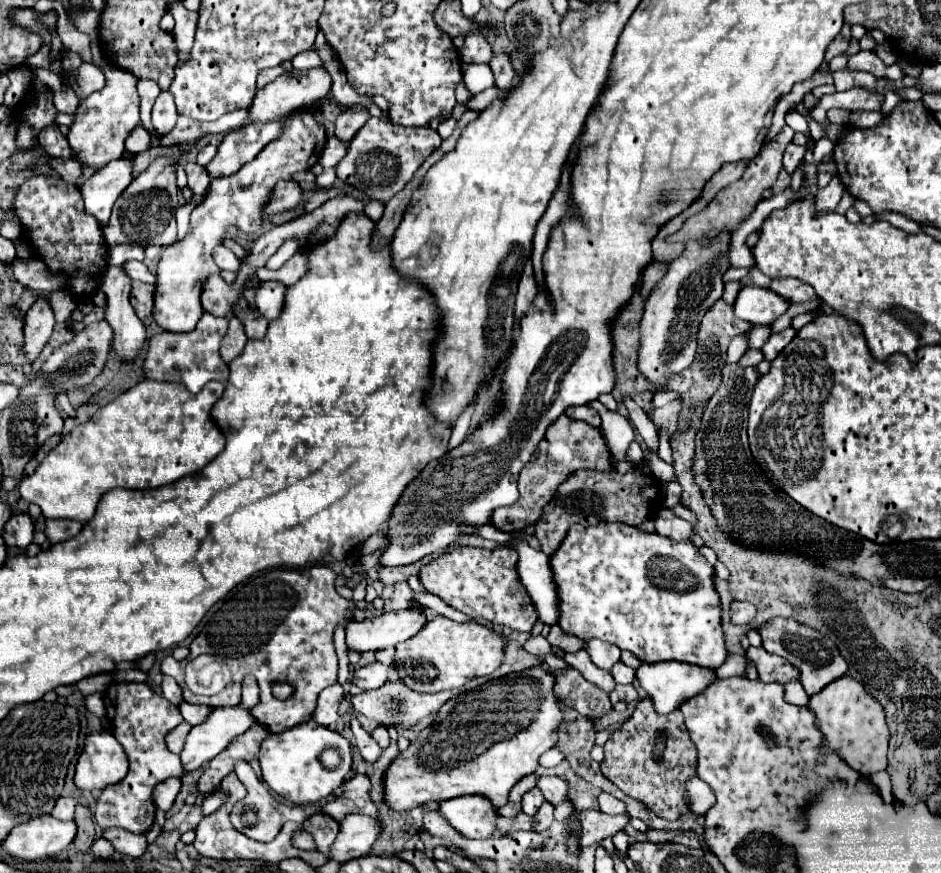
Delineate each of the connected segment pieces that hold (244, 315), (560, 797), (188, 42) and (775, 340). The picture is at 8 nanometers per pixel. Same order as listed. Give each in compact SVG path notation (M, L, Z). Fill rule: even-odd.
M240 299L240 303L236 305L234 315L242 319L242 323L244 323L244 327L246 327L248 339L262 339L262 337L266 335L268 321L266 321L258 311L252 311L252 309L248 307L246 299Z
M548 775L548 777L540 777L538 783L536 783L544 795L544 799L552 805L560 805L568 799L568 791L570 791L570 785L566 779L558 777L558 775Z
M173 1L169 4L169 12L176 19L174 27L174 39L178 45L180 59L186 59L190 47L193 47L195 31L198 21L198 12L189 11L181 1Z
M786 329L782 333L776 333L776 335L770 335L770 339L764 343L762 347L762 353L764 353L764 359L766 361L774 361L778 357L778 353L792 341L792 337L796 335L794 329Z

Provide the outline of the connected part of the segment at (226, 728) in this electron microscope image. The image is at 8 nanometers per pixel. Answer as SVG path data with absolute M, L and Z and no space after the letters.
M246 677L244 683L242 683L242 701L234 707L218 707L218 709L212 709L212 713L206 717L204 723L200 725L194 725L188 733L188 739L186 739L186 745L180 753L180 759L182 759L182 765L186 771L194 771L198 767L202 767L204 763L208 763L210 759L214 759L220 751L224 751L230 741L242 733L246 733L254 723L254 715L252 715L252 709L260 703L260 687L256 683L256 679L252 677Z

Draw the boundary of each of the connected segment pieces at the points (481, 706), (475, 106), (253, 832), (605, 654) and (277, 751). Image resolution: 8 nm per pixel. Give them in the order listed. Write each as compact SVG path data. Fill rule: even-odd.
M536 665L536 667L530 667L522 673L510 673L502 679L490 679L470 691L464 691L460 695L456 695L454 699L450 699L448 703L444 703L436 715L436 719L432 721L432 725L428 725L414 743L410 743L410 747L406 751L402 751L390 765L390 769L386 771L384 775L384 791L386 791L386 803L388 805L394 805L394 807L420 807L420 805L426 805L426 801L446 801L446 799L452 799L452 797L460 797L460 795L484 795L488 799L492 799L492 803L496 803L496 807L502 807L506 801L508 801L508 793L510 789L524 777L524 775L530 775L534 773L538 767L540 767L540 757L542 753L546 753L550 747L556 745L558 741L558 725L564 717L564 711L560 709L560 699L554 695L554 683L556 683L556 677L550 673L548 667L544 665Z
M491 87L475 96L472 96L471 99L466 102L466 106L470 110L481 112L486 109L494 99L507 97L510 92L511 89L499 90L496 87Z
M240 761L240 763L236 765L234 773L236 773L238 779L246 785L248 795L234 805L234 809L232 809L232 813L230 813L230 821L232 821L232 825L234 825L240 833L244 833L246 837L250 837L250 839L254 839L254 841L268 843L268 841L272 841L272 839L278 835L278 831L282 829L282 825L284 825L286 821L302 823L304 819L308 819L310 813L320 811L320 807L290 807L290 805L278 803L278 801L270 795L270 791L256 779L252 767L250 767L248 763L244 763L244 761Z
M598 639L586 641L584 649L588 651L594 665L598 665L600 669L610 669L620 659L620 649L616 645L604 643L604 641L598 641Z
M310 719L308 723L300 723L300 727L270 735L260 747L258 761L262 767L262 779L276 795L294 805L314 805L322 799L328 799L344 783L344 775L350 775L352 753L350 743L340 733L330 731L328 727L322 727ZM326 749L338 749L342 753L342 763L336 769L322 767L318 757Z

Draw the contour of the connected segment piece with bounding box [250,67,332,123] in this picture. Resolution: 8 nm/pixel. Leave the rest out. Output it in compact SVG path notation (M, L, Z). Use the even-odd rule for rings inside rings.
M314 67L308 71L294 69L290 73L284 73L276 81L272 81L270 85L266 85L264 89L260 89L256 93L252 107L250 107L250 119L266 123L266 121L282 117L286 113L292 113L296 107L304 107L304 105L310 105L310 103L322 99L322 97L328 97L330 85L332 85L332 79L324 67Z

